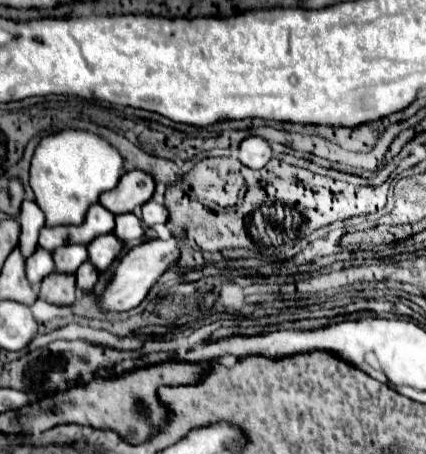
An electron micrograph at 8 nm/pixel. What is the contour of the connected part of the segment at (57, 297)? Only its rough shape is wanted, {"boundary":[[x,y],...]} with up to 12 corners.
{"boundary":[[49,274],[39,298],[55,306],[75,302],[75,278]]}

